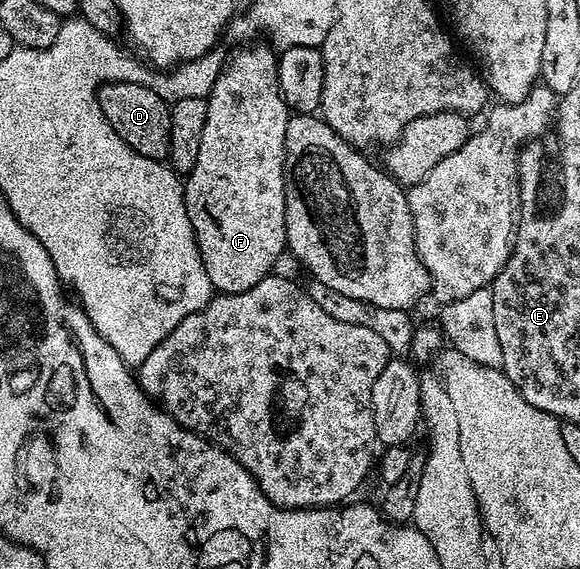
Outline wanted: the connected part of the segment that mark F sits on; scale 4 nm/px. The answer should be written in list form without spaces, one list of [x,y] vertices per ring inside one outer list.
[[[269,44],[266,45],[250,45],[247,49],[240,50],[231,61],[229,58],[228,64],[218,74],[216,83],[206,98],[208,119],[204,119],[204,135],[200,135],[200,155],[196,155],[196,167],[192,167],[184,181],[186,210],[194,228],[200,259],[210,280],[211,290],[218,293],[239,293],[248,291],[248,287],[256,287],[260,279],[271,276],[276,259],[286,249],[286,132],[292,113],[286,108],[278,82],[279,54]]]

